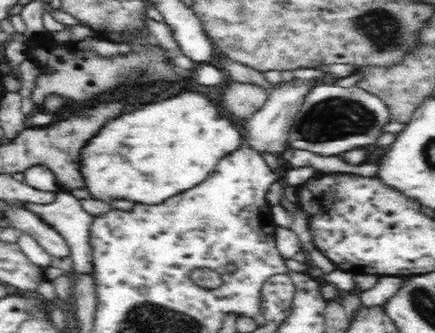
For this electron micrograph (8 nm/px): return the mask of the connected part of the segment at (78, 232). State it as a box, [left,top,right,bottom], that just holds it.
[19,190,93,274]

